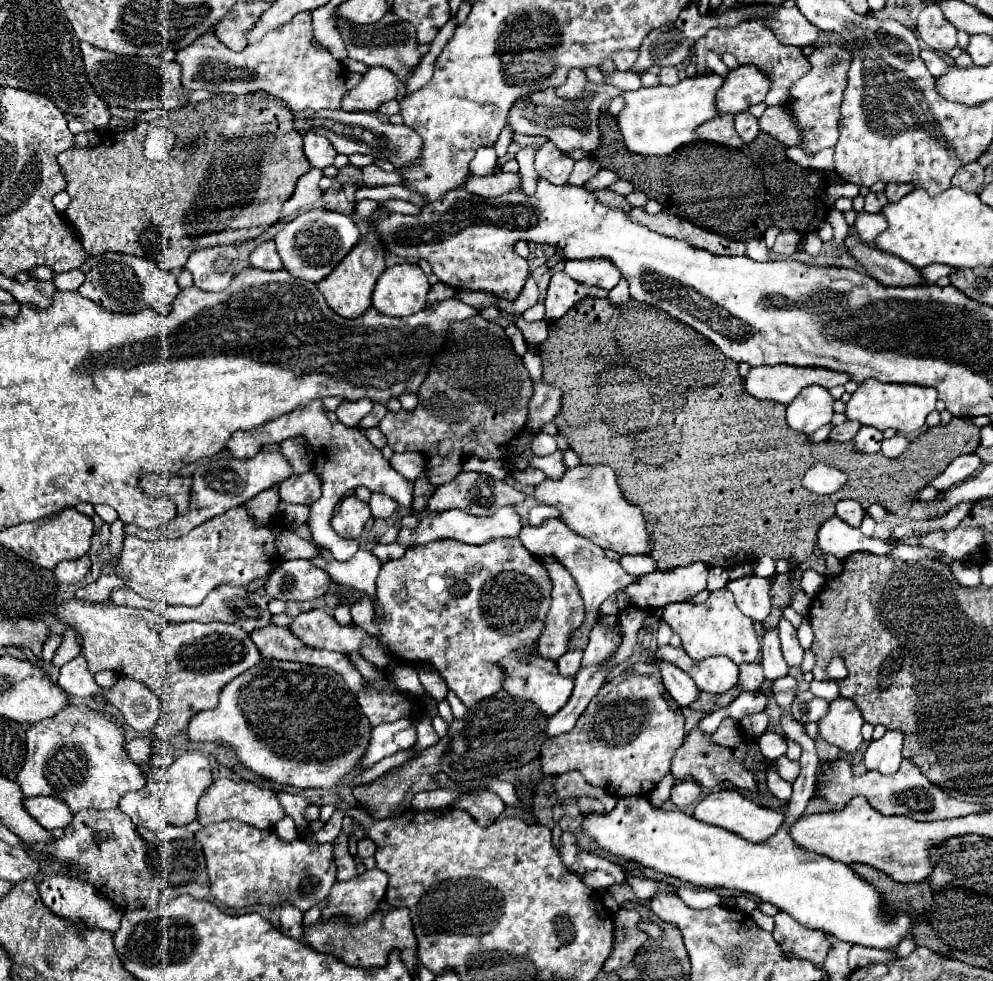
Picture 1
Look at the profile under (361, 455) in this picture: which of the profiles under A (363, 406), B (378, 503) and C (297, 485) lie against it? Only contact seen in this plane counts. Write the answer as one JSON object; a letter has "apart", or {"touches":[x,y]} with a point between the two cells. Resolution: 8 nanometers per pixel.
{"A":{"touches":[343,423]},"B":{"touches":[388,496]},"C":{"touches":[321,485]}}

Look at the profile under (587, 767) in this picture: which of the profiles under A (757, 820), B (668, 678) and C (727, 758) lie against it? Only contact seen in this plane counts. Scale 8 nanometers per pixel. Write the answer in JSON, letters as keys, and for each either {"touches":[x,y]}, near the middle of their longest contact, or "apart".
{"A":"apart","B":{"touches":[660,677]},"C":{"touches":[675,752]}}

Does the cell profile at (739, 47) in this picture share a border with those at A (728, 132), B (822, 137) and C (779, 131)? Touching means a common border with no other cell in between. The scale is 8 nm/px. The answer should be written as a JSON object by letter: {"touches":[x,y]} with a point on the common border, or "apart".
{"A":"apart","B":{"touches":[799,79]},"C":{"touches":[777,105]}}

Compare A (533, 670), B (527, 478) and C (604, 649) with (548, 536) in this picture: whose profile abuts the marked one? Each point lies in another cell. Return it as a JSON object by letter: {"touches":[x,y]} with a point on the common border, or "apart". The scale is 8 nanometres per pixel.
{"A":"apart","B":"apart","C":{"touches":[589,636]}}

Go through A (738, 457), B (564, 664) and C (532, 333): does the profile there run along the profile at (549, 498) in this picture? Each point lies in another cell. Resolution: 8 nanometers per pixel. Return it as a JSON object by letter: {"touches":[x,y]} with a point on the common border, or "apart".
{"A":{"touches":[625,499]},"B":"apart","C":"apart"}

